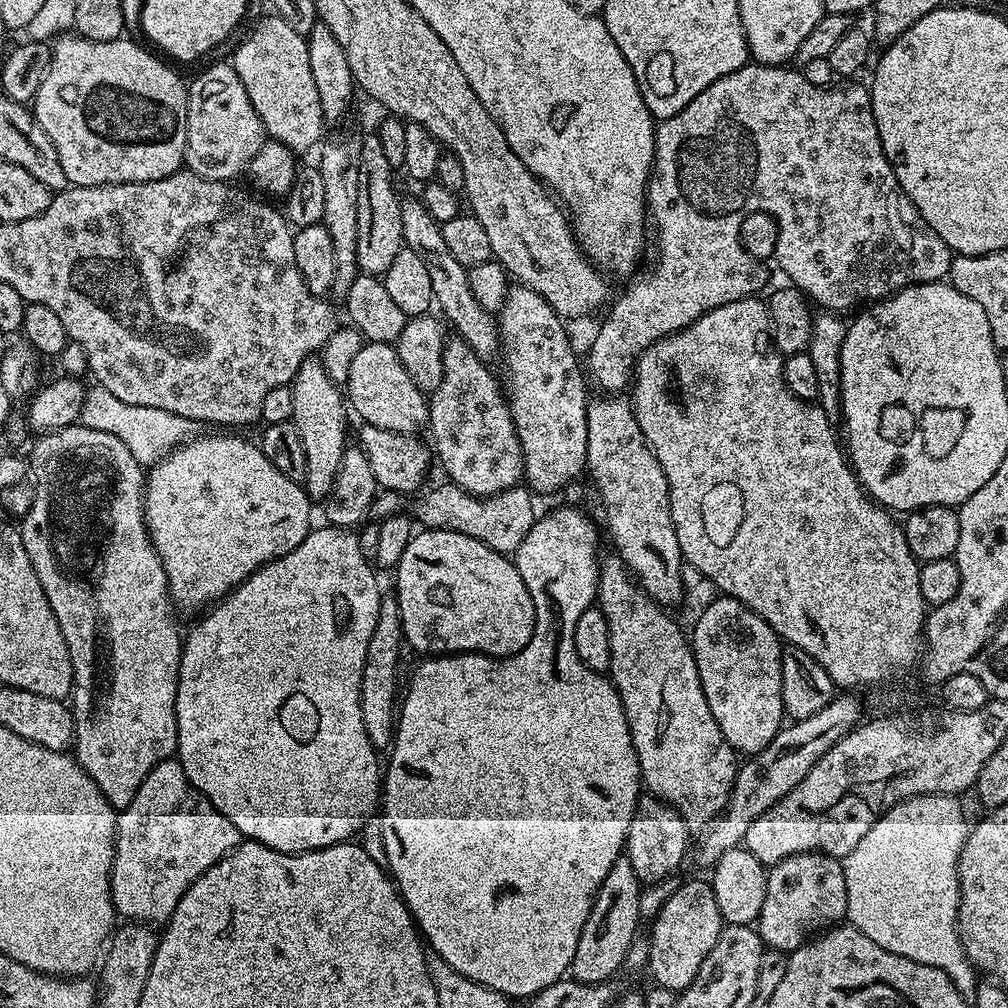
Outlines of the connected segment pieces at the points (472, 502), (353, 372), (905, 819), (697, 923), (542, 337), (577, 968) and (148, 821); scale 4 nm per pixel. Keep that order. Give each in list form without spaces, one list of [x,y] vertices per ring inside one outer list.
[[[443,483],[417,504],[413,517],[418,524],[422,523],[419,525],[425,529],[454,530],[468,537],[478,538],[484,545],[507,556],[515,553],[536,518],[532,508],[534,498],[527,487],[517,486],[498,495],[479,497],[462,490],[454,483]]]
[[[366,342],[362,350],[358,350],[354,363],[350,365],[346,400],[351,411],[361,416],[359,419],[363,423],[378,426],[382,430],[416,434],[428,422],[429,397],[418,386],[414,386],[414,380],[410,374],[406,374],[406,368],[391,344]]]
[[[915,796],[894,805],[878,822],[874,822],[874,826],[870,826],[870,830],[866,830],[858,846],[843,857],[842,863],[846,878],[847,923],[866,934],[870,942],[878,942],[882,950],[890,950],[890,954],[941,968],[946,978],[954,982],[958,994],[962,994],[962,998],[972,1006],[976,1002],[978,972],[964,955],[956,922],[960,913],[958,862],[970,824],[964,821],[964,812],[958,801],[956,796]]]
[[[707,879],[688,880],[681,888],[676,888],[672,892],[672,897],[660,908],[660,913],[656,916],[656,921],[652,924],[652,940],[648,944],[647,971],[652,971],[652,976],[657,985],[661,988],[668,988],[677,994],[684,991],[694,982],[698,970],[702,970],[702,962],[706,962],[706,954],[714,950],[714,942],[718,942],[722,921],[718,902],[714,898],[714,890]]]
[[[509,287],[498,325],[499,355],[502,360],[504,356],[502,391],[524,455],[523,479],[533,493],[556,492],[585,475],[588,466],[586,414],[590,395],[581,361],[576,361],[568,341],[565,321],[529,288]]]
[[[627,858],[616,860],[610,874],[606,874],[606,882],[602,882],[598,890],[586,926],[582,926],[570,969],[575,979],[584,984],[602,984],[611,981],[620,967],[625,967],[628,951],[637,939],[636,927],[640,924],[640,891],[642,885],[638,874],[634,874],[634,866]]]
[[[179,759],[158,762],[138,786],[134,802],[116,817],[110,894],[117,917],[149,926],[163,925],[182,902],[182,894],[241,843],[238,826],[192,785]]]

